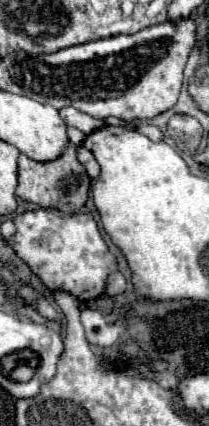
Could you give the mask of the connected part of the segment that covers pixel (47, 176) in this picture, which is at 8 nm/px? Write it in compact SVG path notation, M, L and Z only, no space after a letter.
M68 143L64 153L58 159L52 161L34 161L30 157L20 155L18 157L18 187L16 187L16 195L38 203L40 207L54 207L62 213L74 213L78 211L86 199L88 199L88 191L90 191L90 177L86 173L86 169L80 165L80 161L76 159L76 145Z

